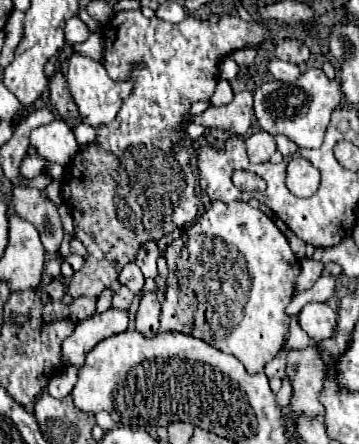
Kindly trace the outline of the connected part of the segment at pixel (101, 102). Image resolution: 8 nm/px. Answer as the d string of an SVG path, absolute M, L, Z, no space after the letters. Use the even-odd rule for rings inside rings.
M72 52L70 62L68 62L66 80L68 80L70 92L74 96L74 102L78 104L78 110L80 110L80 116L82 116L84 124L100 126L100 124L106 124L106 122L114 120L114 116L120 110L124 98L122 98L120 82L112 80L106 74L106 68L102 66L102 62L98 62L94 58L88 58L88 56L80 54L80 52Z

